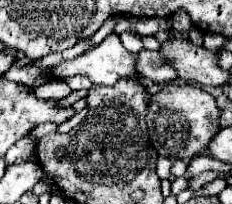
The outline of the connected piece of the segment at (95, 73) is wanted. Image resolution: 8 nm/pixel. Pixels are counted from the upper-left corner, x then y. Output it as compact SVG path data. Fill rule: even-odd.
M111 32L101 44L79 54L73 60L63 60L51 68L53 78L65 80L75 74L87 76L93 84L113 86L123 76L135 76L137 54L131 54L121 44L119 36Z

